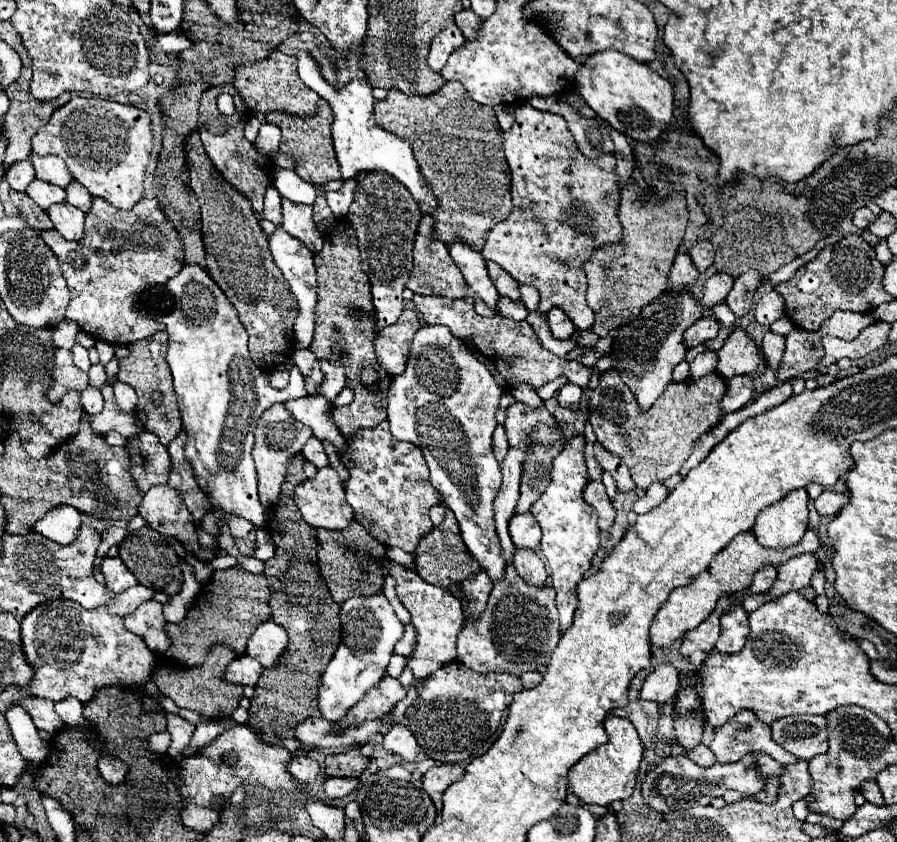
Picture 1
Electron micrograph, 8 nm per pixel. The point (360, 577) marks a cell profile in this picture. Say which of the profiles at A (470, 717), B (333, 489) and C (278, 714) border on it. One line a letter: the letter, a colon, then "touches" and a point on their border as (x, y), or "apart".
A: apart
B: touches (338, 529)
C: touches (321, 574)

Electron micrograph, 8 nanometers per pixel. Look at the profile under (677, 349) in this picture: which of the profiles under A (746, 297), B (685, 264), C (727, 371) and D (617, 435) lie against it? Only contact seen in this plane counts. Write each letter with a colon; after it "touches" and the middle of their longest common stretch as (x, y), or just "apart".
A: apart
B: touches (678, 288)
C: apart
D: touches (633, 392)

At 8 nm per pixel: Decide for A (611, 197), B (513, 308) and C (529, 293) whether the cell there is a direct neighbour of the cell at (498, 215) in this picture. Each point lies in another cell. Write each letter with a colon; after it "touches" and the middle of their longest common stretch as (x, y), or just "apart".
A: touches (510, 191)
B: apart
C: apart

